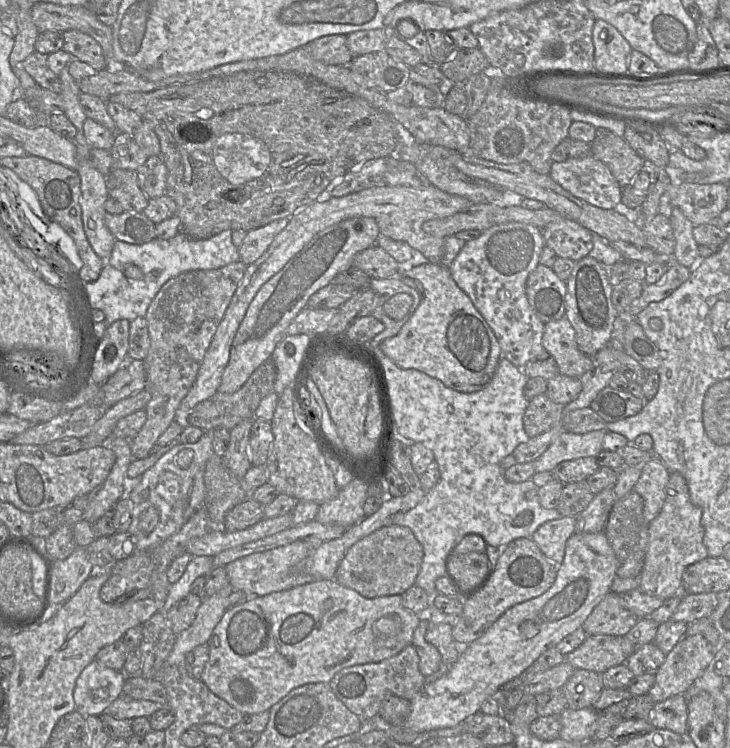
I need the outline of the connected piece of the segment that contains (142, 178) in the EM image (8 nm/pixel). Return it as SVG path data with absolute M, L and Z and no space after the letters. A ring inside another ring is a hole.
M161 155L149 156L136 171L139 187L149 199L166 194L167 167Z

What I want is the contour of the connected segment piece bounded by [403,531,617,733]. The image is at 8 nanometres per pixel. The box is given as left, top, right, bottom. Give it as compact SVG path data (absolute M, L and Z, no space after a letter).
M604 531L598 533L589 534L573 534L567 541L565 547L565 555L562 563L558 566L557 576L553 585L542 595L533 598L531 600L525 601L523 603L517 604L505 611L478 639L469 643L466 646L461 646L460 654L458 659L448 666L447 672L439 679L426 683L422 689L409 701L410 703L410 713L405 720L403 727L414 731L414 732L427 732L431 730L455 727L461 723L464 719L474 715L480 711L482 703L489 697L496 697L497 692L503 687L504 684L519 676L525 669L527 669L531 664L533 664L546 650L551 647L555 647L559 642L561 642L566 636L573 633L575 630L583 626L583 623L594 610L594 608L604 599L604 597L611 592L611 586L616 578L617 574L617 558L615 553L604 533Z

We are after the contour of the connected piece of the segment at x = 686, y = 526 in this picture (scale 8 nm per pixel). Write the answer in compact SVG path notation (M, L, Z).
M671 472L666 486L666 499L658 516L649 524L649 543L643 570L639 576L641 592L668 600L682 593L684 570L708 557L703 542L702 509L691 502L685 478Z

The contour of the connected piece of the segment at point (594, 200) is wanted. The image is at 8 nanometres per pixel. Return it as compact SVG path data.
M592 154L552 164L550 177L573 196L598 208L620 210L622 187Z

